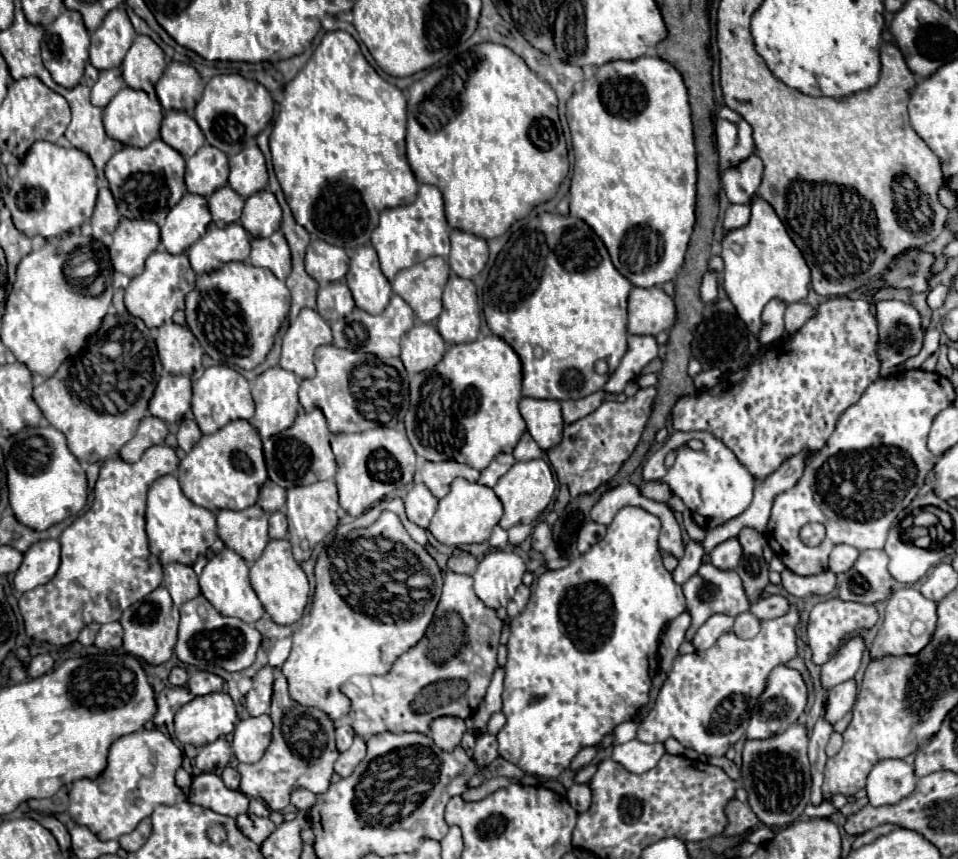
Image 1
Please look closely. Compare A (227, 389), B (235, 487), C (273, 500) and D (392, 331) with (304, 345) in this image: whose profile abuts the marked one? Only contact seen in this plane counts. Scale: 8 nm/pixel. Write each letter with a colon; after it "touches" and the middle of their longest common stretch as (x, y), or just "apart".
A: apart
B: apart
C: apart
D: touches (331, 332)

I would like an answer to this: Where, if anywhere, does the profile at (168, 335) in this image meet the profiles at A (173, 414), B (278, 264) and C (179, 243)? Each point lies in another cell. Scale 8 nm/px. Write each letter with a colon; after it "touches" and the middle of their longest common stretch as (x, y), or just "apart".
A: touches (177, 373)
B: apart
C: apart

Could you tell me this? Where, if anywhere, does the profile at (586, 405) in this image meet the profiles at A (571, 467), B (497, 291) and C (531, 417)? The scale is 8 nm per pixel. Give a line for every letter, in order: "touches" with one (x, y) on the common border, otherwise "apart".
A: touches (585, 415)
B: touches (582, 397)
C: touches (561, 413)

